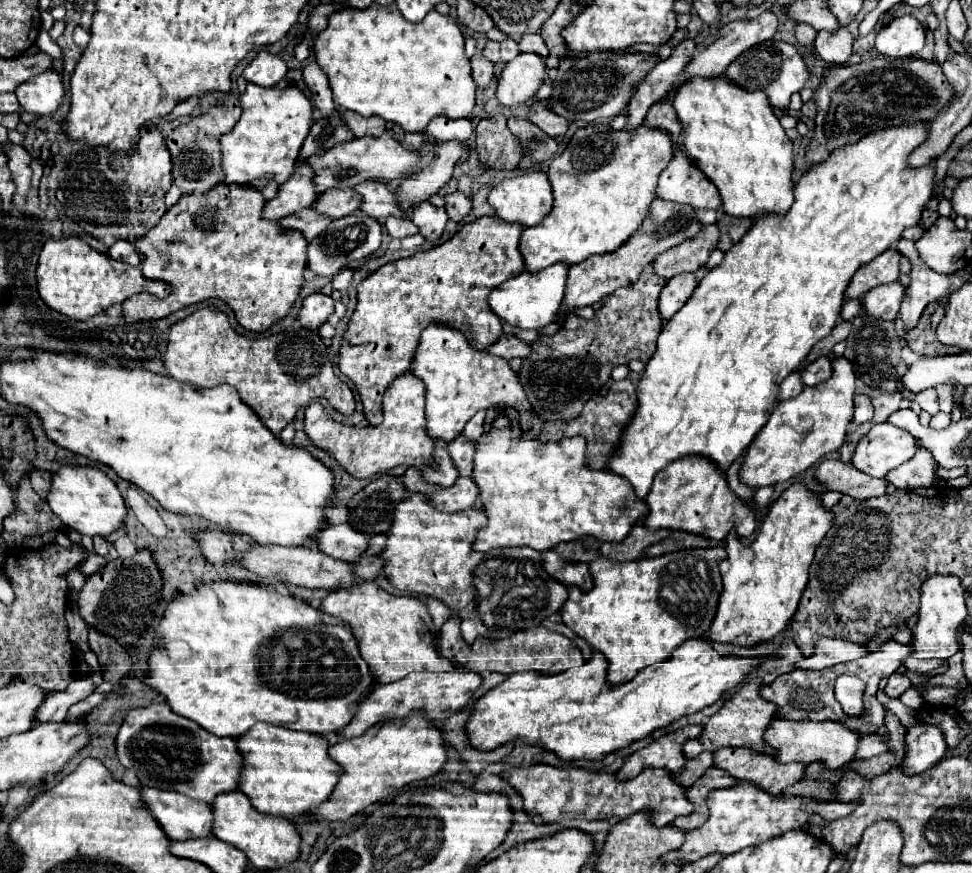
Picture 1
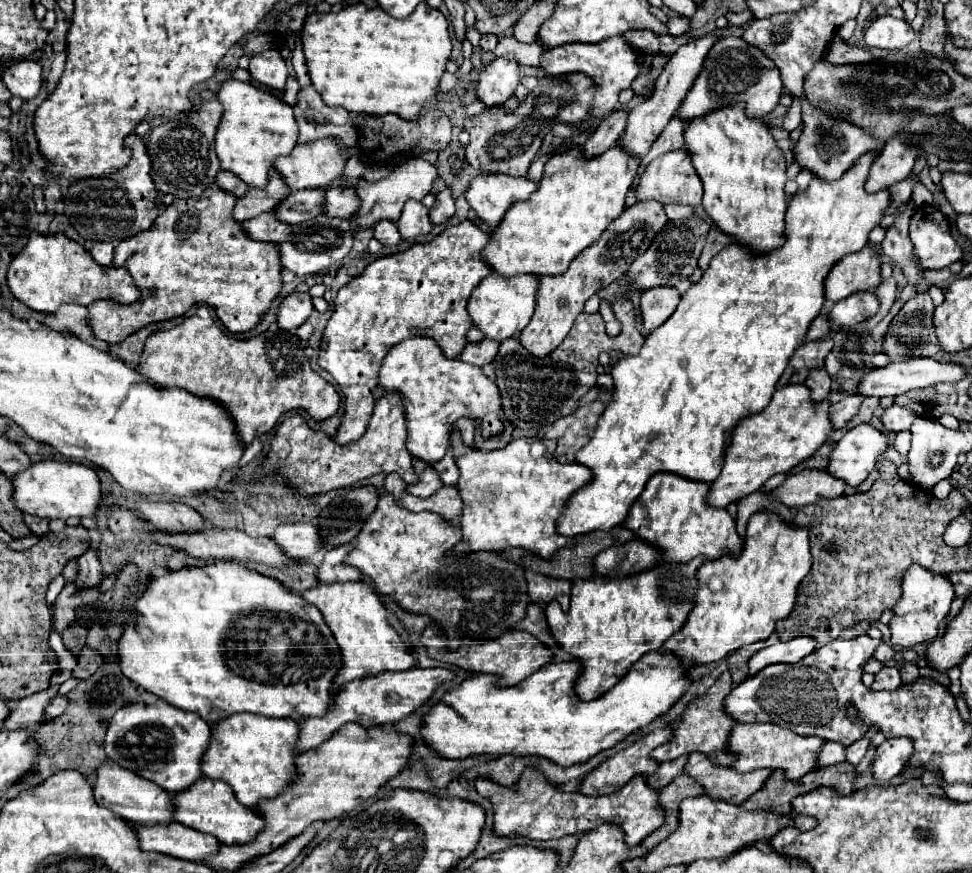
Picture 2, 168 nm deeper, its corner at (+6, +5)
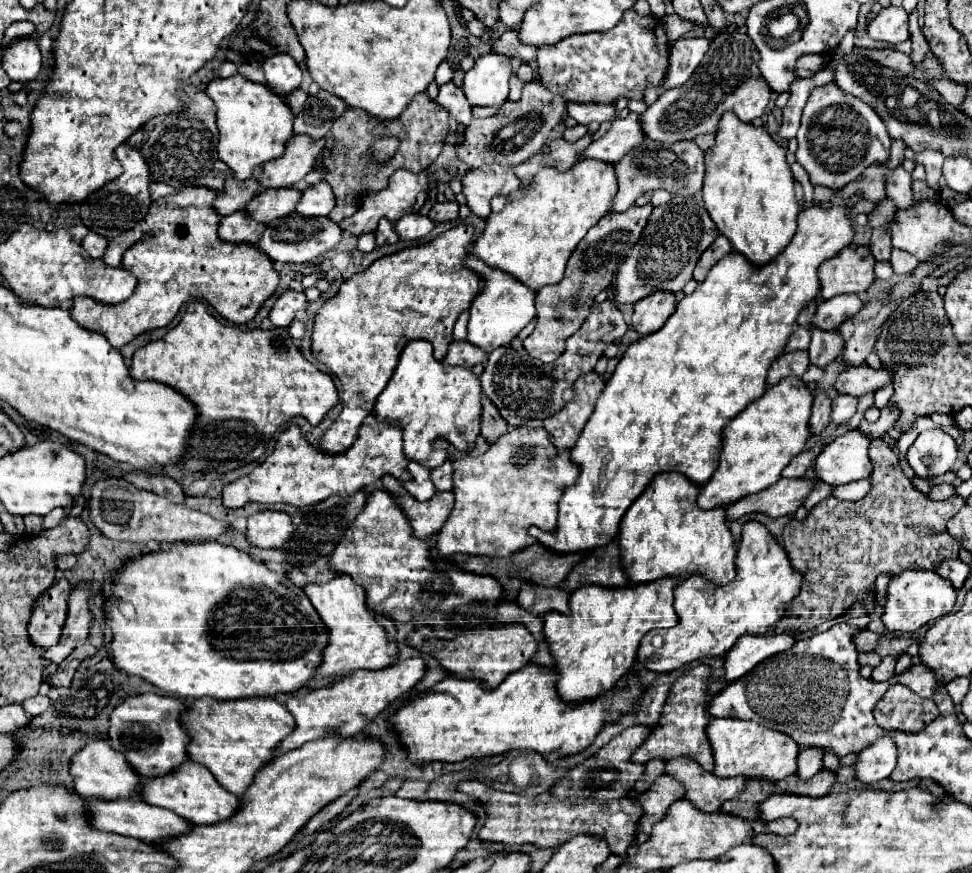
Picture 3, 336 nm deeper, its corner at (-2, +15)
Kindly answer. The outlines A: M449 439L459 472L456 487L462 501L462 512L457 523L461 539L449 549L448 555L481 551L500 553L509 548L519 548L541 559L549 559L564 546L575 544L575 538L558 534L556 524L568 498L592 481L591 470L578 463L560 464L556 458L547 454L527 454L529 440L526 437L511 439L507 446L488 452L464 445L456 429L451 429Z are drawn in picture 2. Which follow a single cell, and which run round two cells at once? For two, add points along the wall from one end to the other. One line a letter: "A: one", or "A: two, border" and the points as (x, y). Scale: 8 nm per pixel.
A: one

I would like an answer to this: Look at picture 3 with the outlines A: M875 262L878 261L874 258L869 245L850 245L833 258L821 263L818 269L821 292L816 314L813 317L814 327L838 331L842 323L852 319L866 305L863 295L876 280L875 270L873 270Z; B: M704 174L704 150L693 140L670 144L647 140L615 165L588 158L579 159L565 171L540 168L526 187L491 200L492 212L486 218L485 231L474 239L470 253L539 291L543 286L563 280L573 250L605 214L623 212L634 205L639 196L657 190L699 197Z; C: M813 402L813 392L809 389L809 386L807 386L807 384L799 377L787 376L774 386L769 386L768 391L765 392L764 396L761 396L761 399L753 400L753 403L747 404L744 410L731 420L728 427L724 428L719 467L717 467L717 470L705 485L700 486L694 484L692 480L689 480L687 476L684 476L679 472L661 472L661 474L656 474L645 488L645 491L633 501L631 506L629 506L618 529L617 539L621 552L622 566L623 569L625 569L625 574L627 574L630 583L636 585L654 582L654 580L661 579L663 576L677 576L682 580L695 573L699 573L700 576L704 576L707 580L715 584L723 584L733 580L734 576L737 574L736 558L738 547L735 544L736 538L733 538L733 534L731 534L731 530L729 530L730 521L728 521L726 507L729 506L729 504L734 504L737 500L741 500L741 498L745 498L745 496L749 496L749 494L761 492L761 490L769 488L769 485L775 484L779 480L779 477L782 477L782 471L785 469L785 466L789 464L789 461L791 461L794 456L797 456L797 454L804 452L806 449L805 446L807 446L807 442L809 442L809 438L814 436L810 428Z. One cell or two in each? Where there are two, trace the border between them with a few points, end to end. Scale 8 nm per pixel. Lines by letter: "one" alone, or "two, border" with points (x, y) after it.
A: two, border (862, 296), (853, 292), (840, 293), (829, 299), (819, 300)
B: two, border (615, 165), (617, 189), (611, 206), (612, 210)
C: two, border (701, 486), (696, 497), (696, 502), (701, 507), (709, 508), (716, 505), (725, 507)

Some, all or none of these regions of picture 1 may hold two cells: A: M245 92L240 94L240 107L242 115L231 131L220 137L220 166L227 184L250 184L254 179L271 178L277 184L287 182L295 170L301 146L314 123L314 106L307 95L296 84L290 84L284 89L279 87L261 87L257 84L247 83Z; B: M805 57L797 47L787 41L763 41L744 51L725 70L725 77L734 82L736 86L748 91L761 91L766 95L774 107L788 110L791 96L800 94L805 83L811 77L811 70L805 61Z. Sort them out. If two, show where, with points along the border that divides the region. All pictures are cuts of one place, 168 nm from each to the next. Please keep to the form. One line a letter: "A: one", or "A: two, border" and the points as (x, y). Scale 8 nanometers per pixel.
A: one
B: one

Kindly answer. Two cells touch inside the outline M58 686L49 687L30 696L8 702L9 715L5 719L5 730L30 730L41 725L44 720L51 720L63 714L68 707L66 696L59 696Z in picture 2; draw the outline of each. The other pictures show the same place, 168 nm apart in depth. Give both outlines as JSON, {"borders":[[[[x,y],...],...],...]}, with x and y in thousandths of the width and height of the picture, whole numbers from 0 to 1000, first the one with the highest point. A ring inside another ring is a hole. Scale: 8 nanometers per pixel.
{"borders":[[[[60,786],[50,787],[49,790],[43,790],[31,797],[16,802],[17,804],[8,804],[9,819],[5,824],[3,835],[5,836],[31,836],[34,833],[42,830],[45,824],[45,813],[56,797],[60,796]]],[[[56,797],[53,803],[47,809],[47,813],[45,813],[45,824],[52,825],[52,822],[59,822],[59,820],[65,818],[69,810],[70,802],[68,802],[68,797]]]]}

